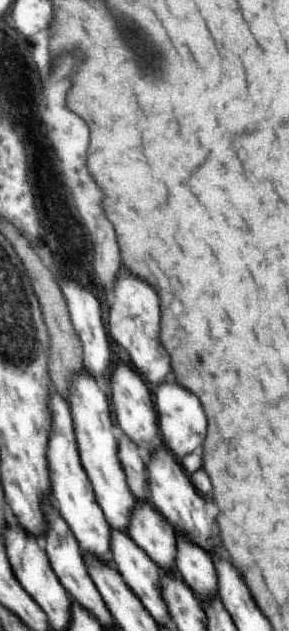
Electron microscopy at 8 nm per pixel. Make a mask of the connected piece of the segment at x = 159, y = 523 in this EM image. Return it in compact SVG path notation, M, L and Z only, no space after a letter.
M147 500L133 506L125 531L161 572L171 571L179 577L174 566L174 530Z

